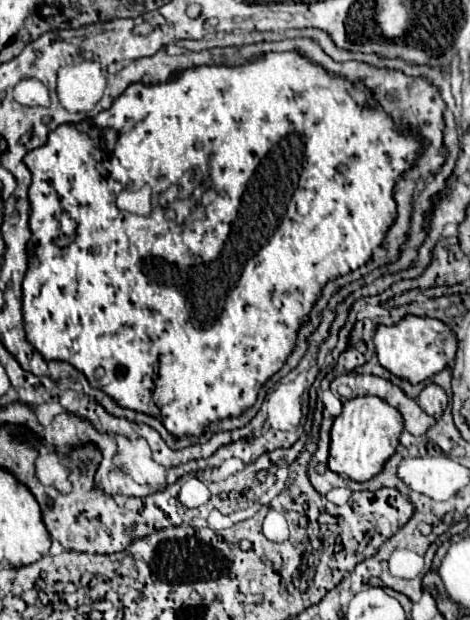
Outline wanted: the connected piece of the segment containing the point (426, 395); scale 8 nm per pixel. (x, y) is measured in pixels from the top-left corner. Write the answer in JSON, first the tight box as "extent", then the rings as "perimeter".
{"extent":[417,383,449,415],"perimeter":[[[429,383],[429,385],[419,393],[417,403],[421,405],[421,409],[423,409],[425,413],[435,415],[435,413],[443,413],[443,411],[445,411],[449,399],[447,399],[445,391],[443,391],[439,385]]]}

